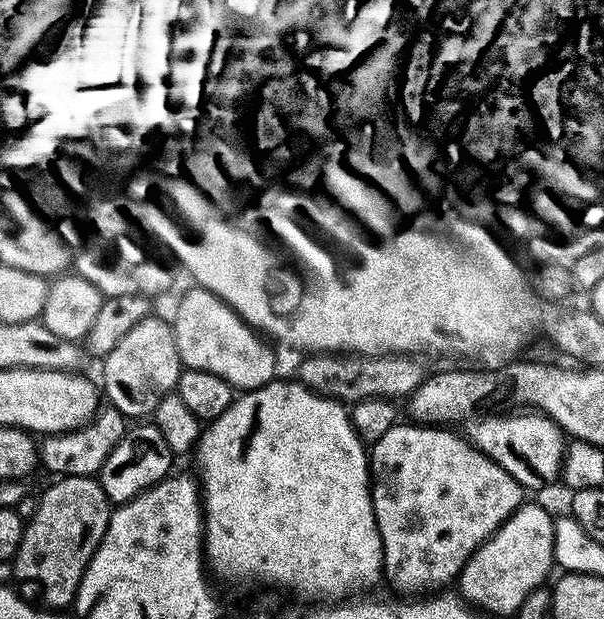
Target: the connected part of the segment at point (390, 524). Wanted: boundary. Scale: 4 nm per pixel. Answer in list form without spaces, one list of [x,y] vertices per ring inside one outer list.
[[[397,424],[393,428],[389,428],[389,432],[385,432],[385,436],[381,436],[381,440],[377,440],[369,450],[369,469],[371,471],[371,503],[373,504],[373,512],[377,520],[377,528],[381,532],[381,540],[383,541],[383,572],[386,581],[391,581],[393,585],[400,586],[400,591],[410,592],[415,596],[423,596],[428,592],[438,591],[440,588],[447,586],[456,581],[459,573],[463,571],[463,565],[469,560],[471,553],[478,548],[482,542],[491,535],[496,528],[499,527],[509,515],[524,505],[523,498],[523,482],[520,479],[509,476],[509,472],[505,472],[505,468],[501,468],[493,460],[489,460],[489,456],[485,456],[476,450],[470,442],[462,437],[454,438],[451,434],[446,434],[446,429],[440,428],[435,424]]]

